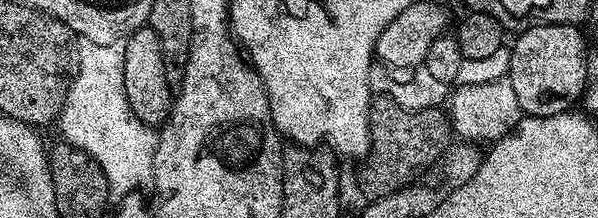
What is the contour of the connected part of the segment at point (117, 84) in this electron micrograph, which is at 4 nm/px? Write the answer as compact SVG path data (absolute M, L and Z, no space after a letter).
M82 40L79 48L79 71L65 97L59 118L60 140L95 158L107 179L110 194L117 199L126 198L138 192L144 181L146 184L150 180L158 130L144 125L129 106L123 83L124 40L109 45Z

